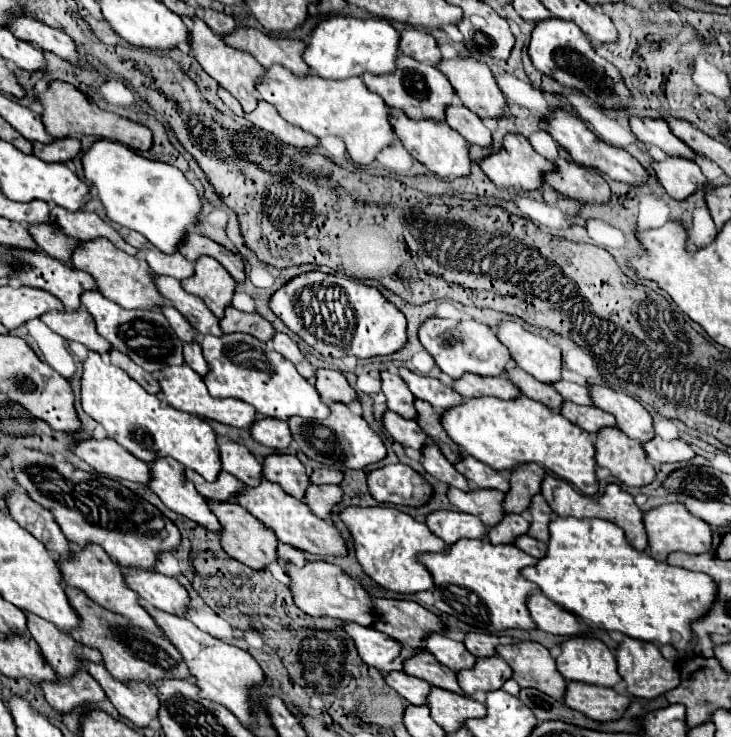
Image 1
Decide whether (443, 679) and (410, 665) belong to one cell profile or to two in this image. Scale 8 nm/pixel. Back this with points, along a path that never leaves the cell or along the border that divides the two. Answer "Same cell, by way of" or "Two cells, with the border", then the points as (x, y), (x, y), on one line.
Same cell, by way of (427, 675)

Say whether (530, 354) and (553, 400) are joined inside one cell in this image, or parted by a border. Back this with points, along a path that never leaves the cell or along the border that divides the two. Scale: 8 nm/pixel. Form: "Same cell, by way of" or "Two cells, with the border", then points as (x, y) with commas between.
Two cells, with the border (513, 365), (521, 368), (536, 380), (552, 385)

